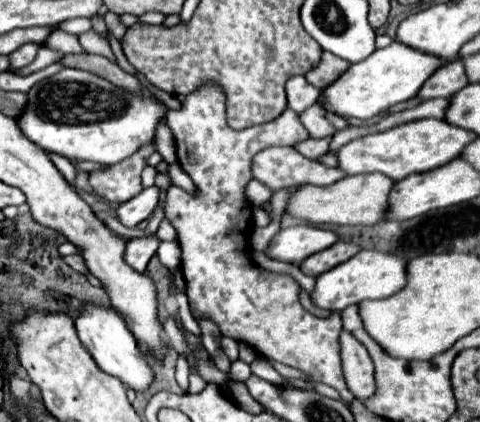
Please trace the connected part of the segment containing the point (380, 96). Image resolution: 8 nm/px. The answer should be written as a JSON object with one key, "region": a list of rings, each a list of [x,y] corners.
{"region":[[[393,40],[387,48],[375,50],[369,58],[365,58],[359,64],[351,64],[349,70],[335,80],[329,88],[321,92],[323,106],[329,112],[341,114],[341,116],[353,116],[359,120],[367,120],[377,116],[379,112],[387,110],[389,106],[397,102],[405,102],[409,98],[415,98],[423,82],[441,66],[445,64],[443,58],[425,54],[417,48],[411,48],[407,44],[401,44]]]}

